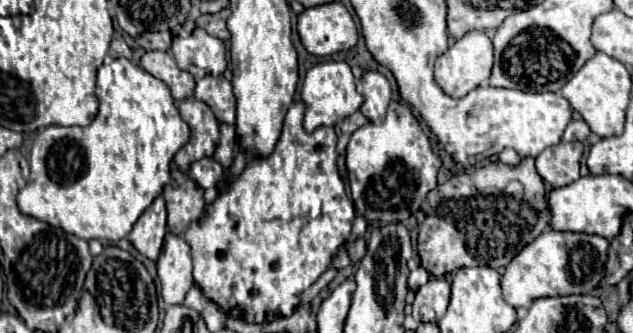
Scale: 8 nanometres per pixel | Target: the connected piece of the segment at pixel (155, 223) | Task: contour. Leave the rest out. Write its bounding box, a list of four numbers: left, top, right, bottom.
[128,197,166,261]

